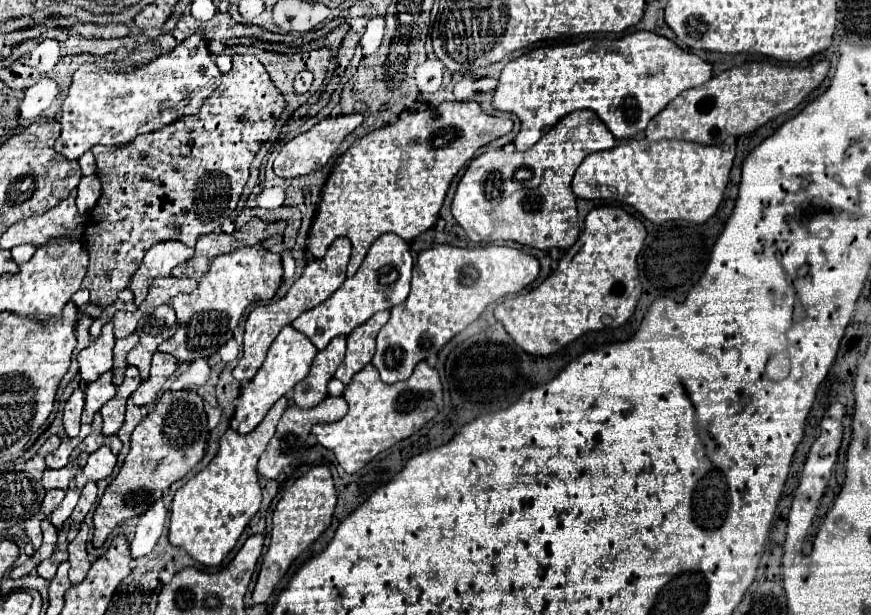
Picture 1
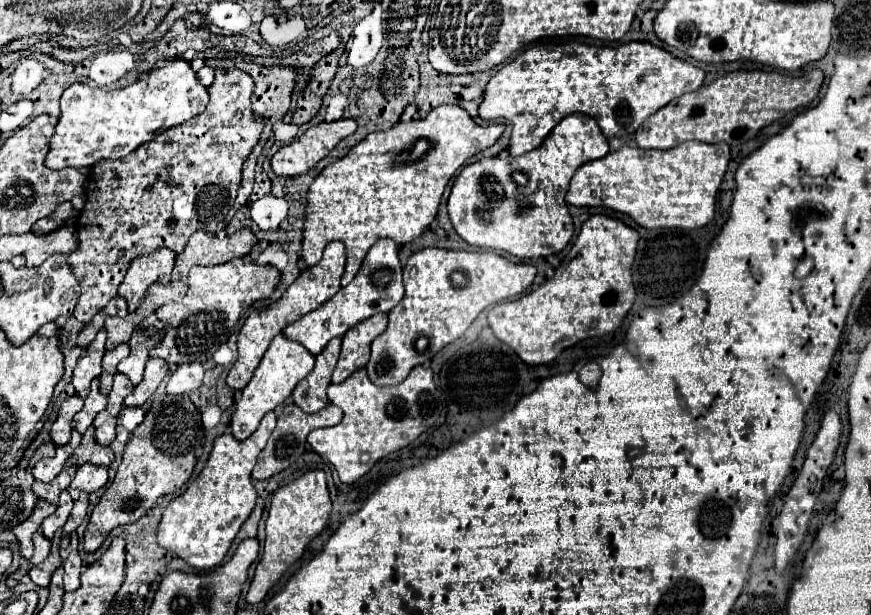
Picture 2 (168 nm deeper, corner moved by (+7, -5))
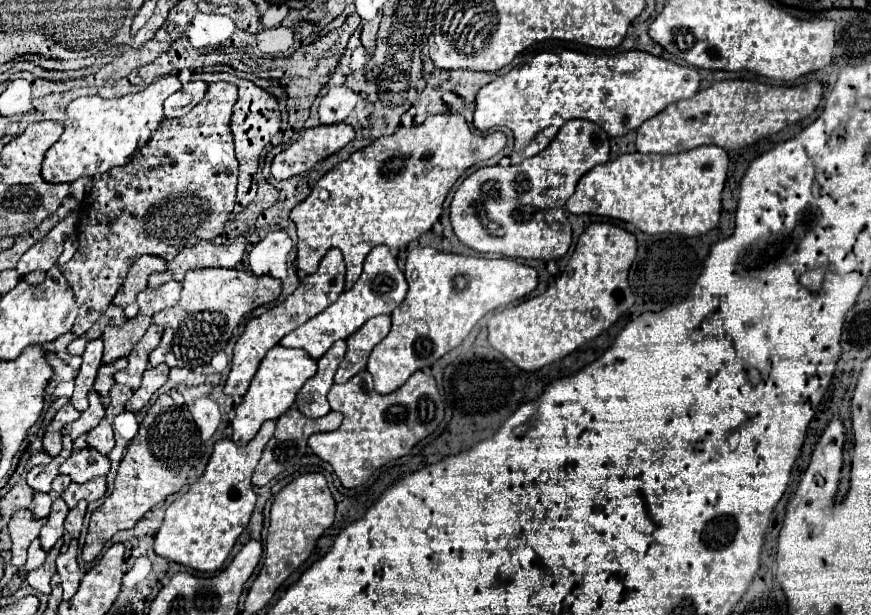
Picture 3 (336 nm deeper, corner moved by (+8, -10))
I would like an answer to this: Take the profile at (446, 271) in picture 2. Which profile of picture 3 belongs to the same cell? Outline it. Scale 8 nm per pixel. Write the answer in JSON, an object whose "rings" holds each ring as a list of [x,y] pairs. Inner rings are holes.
{"rings":[[[416,248],[406,258],[406,282],[408,294],[404,302],[392,312],[392,330],[388,336],[374,346],[368,358],[368,372],[374,378],[374,388],[378,394],[390,394],[400,388],[416,370],[430,368],[436,360],[440,360],[446,352],[456,348],[476,326],[476,322],[488,312],[508,306],[514,300],[528,296],[538,286],[538,274],[534,268],[518,264],[508,258],[480,258],[480,256],[462,256],[462,254],[446,254],[434,248]],[[458,278],[464,278],[464,286],[458,286]]]}

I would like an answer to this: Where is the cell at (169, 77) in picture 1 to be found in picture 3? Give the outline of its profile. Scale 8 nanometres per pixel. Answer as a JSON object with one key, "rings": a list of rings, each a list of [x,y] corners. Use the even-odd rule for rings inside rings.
{"rings":[[[162,76],[156,78],[146,90],[126,94],[122,98],[106,100],[100,96],[82,96],[72,100],[66,110],[66,130],[62,138],[46,152],[42,162],[42,178],[52,184],[72,184],[82,176],[102,174],[114,166],[128,164],[130,156],[150,140],[152,132],[164,120],[164,100],[180,88],[182,84],[176,76]]]}

